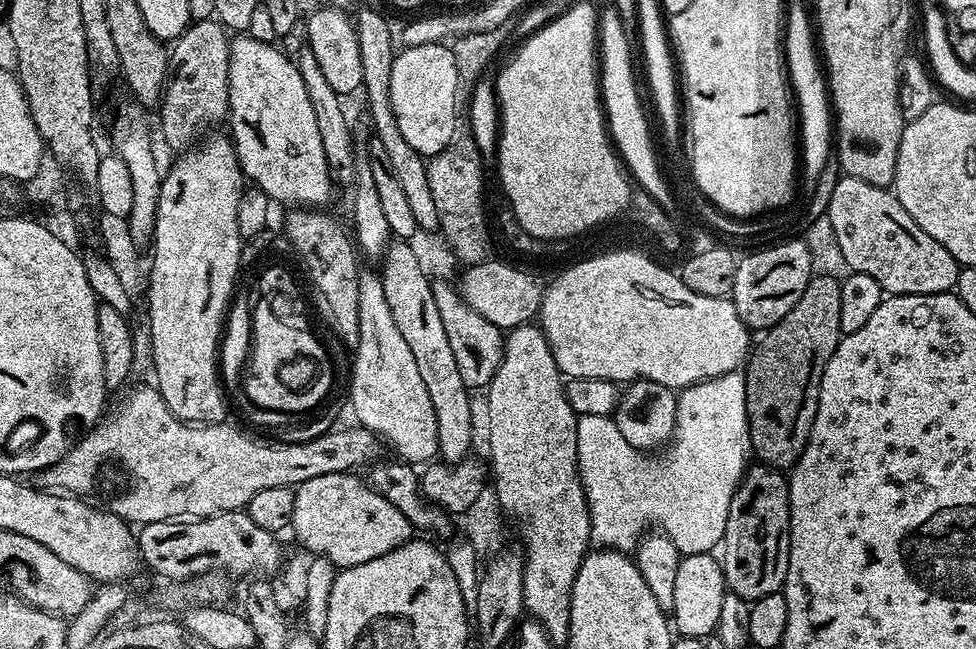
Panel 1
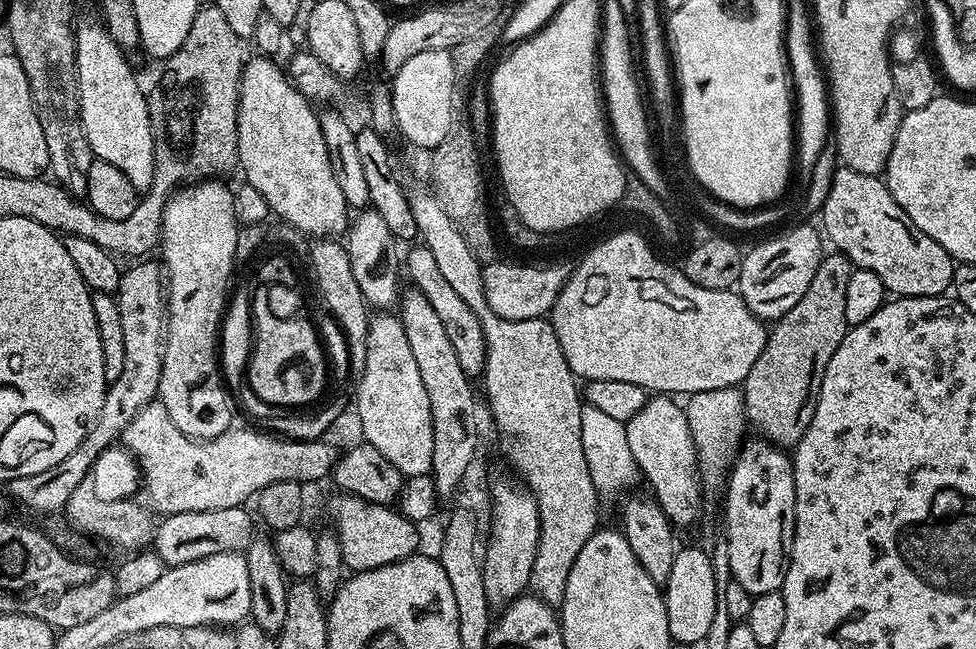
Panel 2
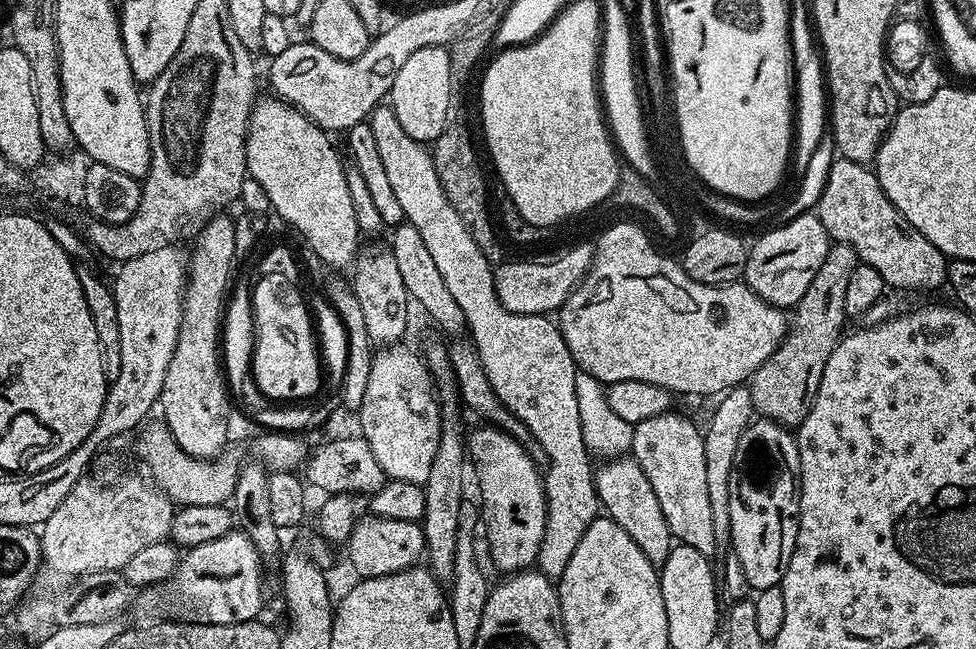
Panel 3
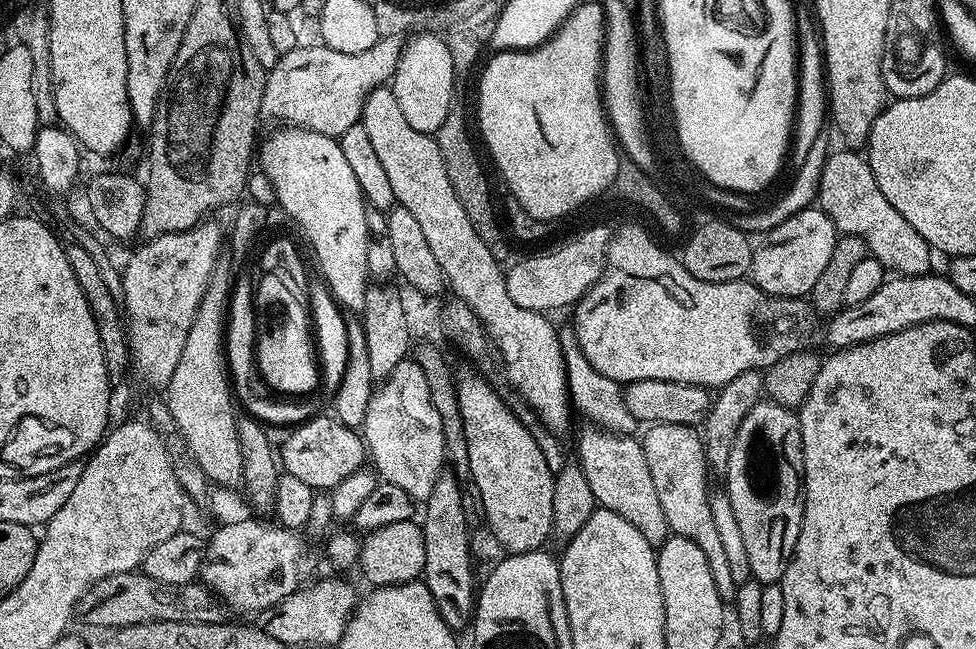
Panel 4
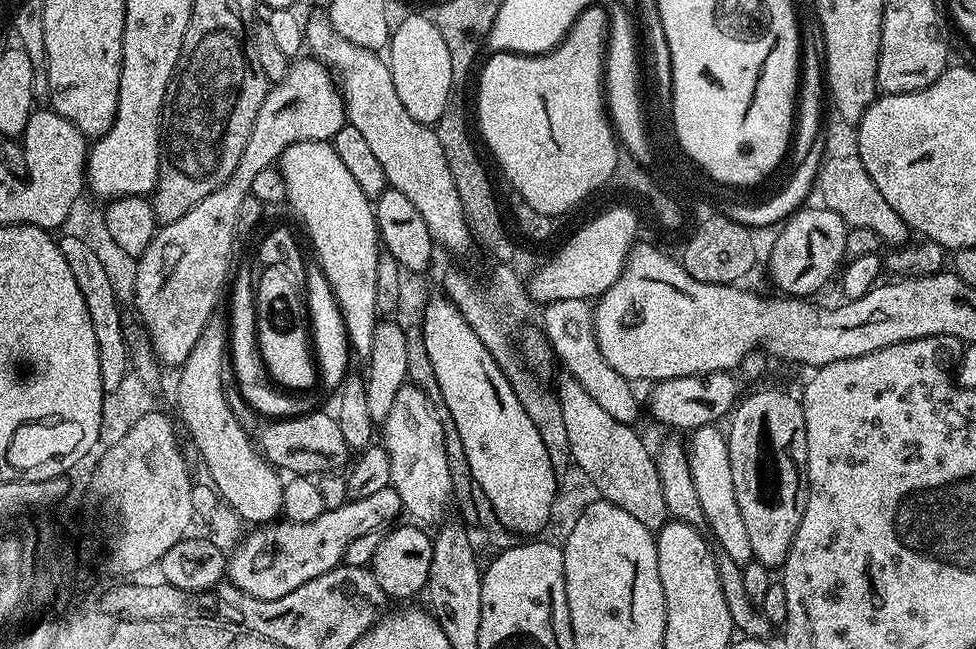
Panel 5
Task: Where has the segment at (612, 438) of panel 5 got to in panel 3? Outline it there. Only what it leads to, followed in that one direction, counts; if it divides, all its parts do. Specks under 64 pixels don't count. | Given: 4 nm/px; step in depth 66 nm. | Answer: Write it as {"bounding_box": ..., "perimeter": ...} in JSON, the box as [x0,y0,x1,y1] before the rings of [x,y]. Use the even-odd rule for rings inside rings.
{"bounding_box":[596,456,674,566],"perimeter":[[[623,456],[608,461],[596,473],[596,492],[600,495],[600,503],[607,519],[618,522],[630,538],[638,545],[638,550],[650,558],[650,562],[657,566],[666,562],[670,550],[674,546],[674,539],[669,526],[666,524],[666,517],[662,514],[661,504],[654,494],[654,486],[646,478],[645,472],[635,460]]]}

